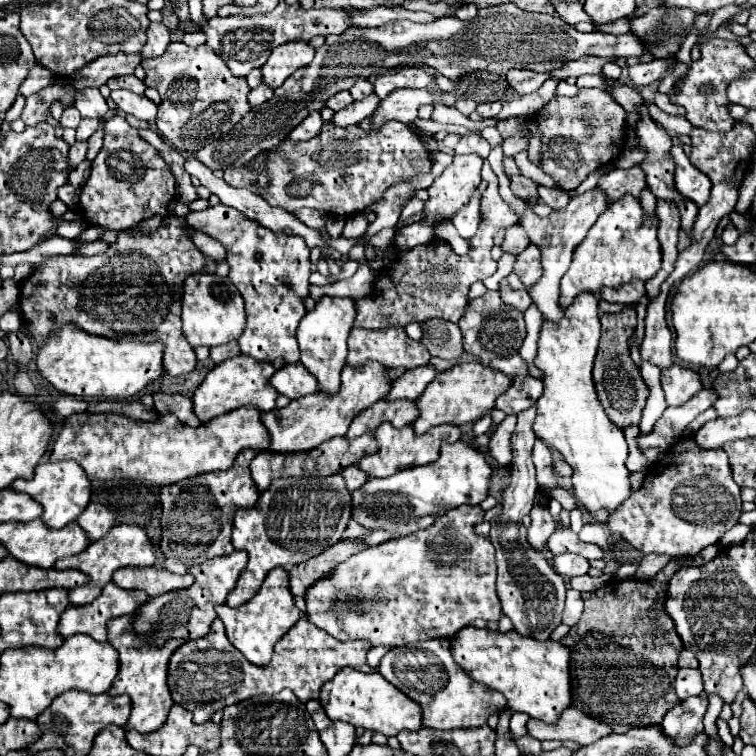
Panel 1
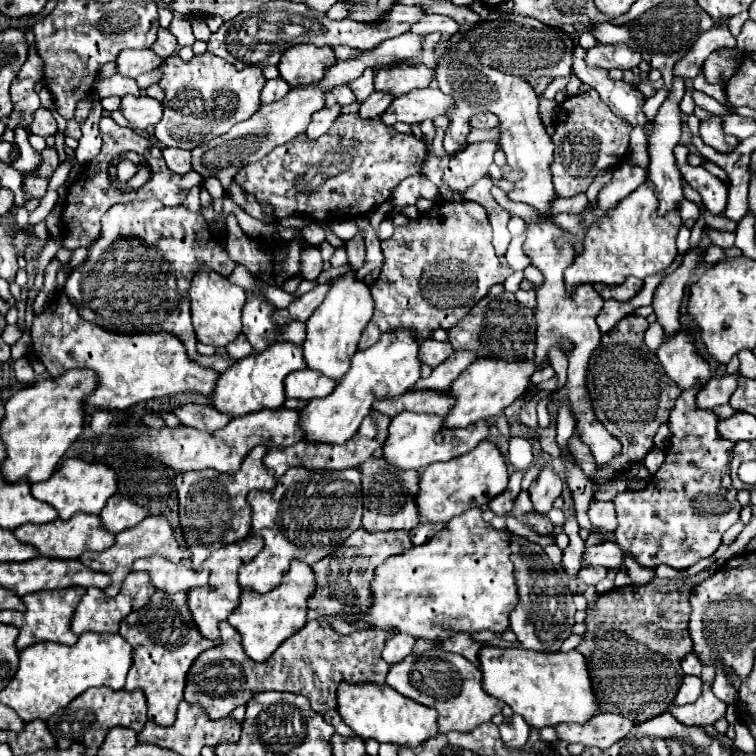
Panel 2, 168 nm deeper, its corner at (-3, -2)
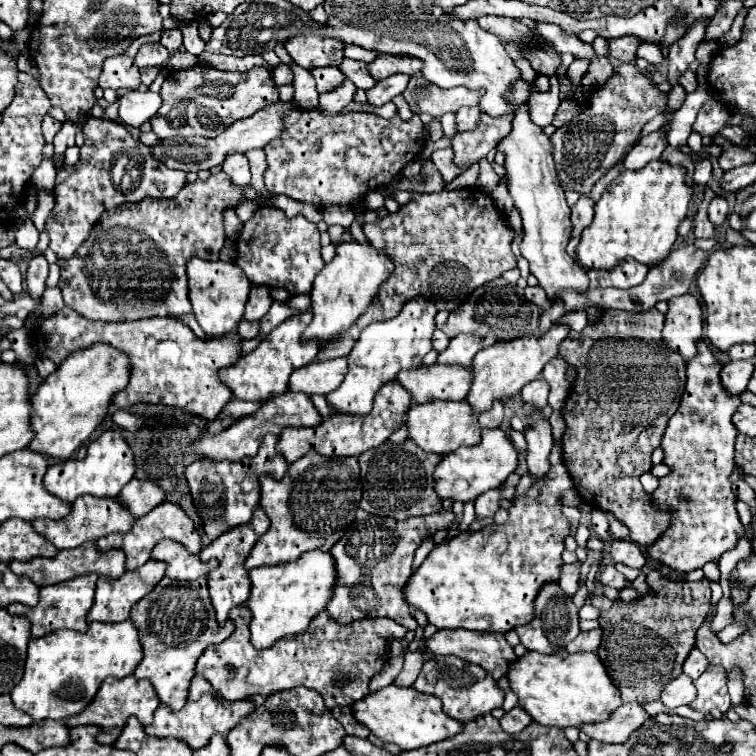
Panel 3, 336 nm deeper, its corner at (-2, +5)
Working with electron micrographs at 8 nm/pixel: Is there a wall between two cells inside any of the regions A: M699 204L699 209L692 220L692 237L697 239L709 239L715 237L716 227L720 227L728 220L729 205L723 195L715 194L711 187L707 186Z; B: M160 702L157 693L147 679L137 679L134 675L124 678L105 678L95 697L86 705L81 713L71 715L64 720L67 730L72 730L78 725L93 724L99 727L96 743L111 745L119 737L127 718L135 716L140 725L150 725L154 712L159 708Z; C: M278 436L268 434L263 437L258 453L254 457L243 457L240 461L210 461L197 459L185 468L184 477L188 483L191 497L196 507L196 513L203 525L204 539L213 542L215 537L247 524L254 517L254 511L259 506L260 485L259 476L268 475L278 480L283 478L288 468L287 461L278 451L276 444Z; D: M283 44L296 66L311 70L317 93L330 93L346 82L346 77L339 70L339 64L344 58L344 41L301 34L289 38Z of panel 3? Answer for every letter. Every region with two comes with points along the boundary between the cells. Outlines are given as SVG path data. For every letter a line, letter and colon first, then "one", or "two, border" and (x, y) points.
A: two, border (716, 194), (707, 205), (707, 216), (715, 227)
B: one
C: one
D: two, border (338, 67), (329, 65), (315, 67), (311, 70)

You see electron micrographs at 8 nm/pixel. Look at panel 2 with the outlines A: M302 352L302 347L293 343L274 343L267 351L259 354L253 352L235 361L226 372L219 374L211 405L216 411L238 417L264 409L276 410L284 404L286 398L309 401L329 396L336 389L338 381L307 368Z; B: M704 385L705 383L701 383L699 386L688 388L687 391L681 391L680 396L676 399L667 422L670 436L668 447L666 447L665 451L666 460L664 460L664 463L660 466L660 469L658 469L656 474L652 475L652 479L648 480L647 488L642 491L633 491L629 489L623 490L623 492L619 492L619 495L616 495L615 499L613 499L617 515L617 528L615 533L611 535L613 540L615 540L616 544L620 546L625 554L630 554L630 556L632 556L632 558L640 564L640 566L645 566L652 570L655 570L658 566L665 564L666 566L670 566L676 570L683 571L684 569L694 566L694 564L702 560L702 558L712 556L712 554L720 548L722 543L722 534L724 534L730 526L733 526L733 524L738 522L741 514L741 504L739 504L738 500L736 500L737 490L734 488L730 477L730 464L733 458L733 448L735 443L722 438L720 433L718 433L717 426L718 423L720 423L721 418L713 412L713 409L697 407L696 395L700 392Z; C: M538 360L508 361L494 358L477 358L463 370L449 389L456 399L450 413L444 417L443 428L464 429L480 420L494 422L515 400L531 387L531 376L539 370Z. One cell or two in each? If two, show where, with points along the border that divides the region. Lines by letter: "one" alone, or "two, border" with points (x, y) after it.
A: two, border (306, 368), (296, 369), (284, 379), (284, 392), (287, 397)
B: one
C: one

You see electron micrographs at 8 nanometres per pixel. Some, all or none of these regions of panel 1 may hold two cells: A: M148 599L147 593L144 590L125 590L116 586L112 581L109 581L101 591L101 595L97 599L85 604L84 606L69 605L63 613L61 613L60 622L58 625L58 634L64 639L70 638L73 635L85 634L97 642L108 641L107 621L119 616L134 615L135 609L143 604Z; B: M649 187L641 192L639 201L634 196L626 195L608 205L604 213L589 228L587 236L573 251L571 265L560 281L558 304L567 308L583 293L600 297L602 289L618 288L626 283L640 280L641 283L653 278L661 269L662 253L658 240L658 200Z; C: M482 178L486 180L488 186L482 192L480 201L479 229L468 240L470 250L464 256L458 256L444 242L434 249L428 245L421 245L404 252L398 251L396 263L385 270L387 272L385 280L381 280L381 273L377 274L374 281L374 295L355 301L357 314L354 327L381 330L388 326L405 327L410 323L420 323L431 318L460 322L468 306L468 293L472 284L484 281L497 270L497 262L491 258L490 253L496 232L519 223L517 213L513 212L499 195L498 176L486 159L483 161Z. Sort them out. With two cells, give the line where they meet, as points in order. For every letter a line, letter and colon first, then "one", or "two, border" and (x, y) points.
A: one
B: two, border (639, 201), (640, 207), (656, 220)
C: one

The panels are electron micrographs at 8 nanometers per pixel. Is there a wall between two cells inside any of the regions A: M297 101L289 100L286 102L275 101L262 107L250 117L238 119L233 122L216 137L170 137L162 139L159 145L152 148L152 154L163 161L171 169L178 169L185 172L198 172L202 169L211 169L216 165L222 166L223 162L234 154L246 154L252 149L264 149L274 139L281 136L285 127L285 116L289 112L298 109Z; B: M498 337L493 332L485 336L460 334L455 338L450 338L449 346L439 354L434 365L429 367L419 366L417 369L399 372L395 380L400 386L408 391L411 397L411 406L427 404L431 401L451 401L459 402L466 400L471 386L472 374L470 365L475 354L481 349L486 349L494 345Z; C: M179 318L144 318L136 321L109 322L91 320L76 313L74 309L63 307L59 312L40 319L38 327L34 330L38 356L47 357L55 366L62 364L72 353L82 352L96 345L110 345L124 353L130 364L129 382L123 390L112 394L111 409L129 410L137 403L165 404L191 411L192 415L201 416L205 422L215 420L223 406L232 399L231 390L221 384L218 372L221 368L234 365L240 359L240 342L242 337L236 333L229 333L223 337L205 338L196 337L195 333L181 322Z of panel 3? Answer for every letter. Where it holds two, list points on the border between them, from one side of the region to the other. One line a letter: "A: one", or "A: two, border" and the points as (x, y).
A: one
B: two, border (436, 362), (460, 364), (469, 368)
C: one

